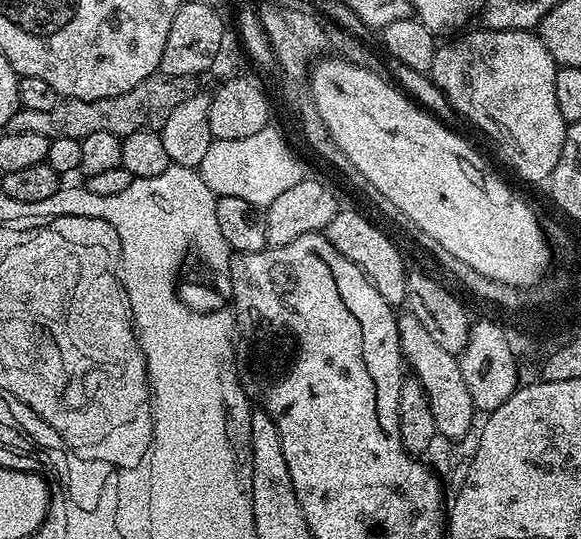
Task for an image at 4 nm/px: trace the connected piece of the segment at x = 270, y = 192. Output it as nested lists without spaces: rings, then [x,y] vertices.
[[[269,126],[258,130],[258,134],[250,134],[250,138],[213,139],[198,171],[202,182],[210,186],[217,198],[243,198],[254,207],[266,210],[270,202],[278,198],[278,194],[290,190],[290,186],[298,186],[298,182],[306,179],[306,172],[300,165],[299,158],[292,153],[292,148],[284,141],[283,134],[275,132],[274,128]]]

